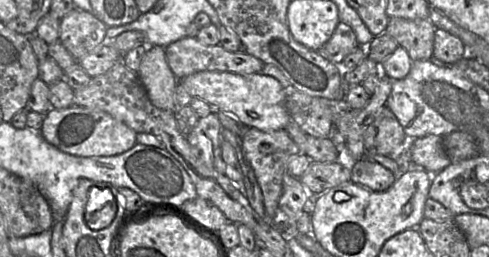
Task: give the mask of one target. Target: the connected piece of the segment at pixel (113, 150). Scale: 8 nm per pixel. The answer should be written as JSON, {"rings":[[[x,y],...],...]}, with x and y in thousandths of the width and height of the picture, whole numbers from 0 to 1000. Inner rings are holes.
{"rings":[[[164,412],[104,428],[92,447],[86,533],[123,588],[164,611],[217,611],[245,603],[270,580],[280,518],[252,475],[213,432]]]}

